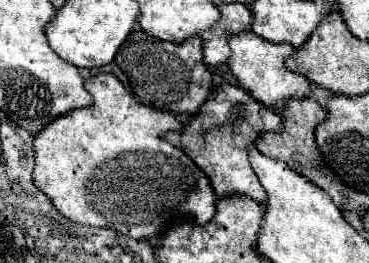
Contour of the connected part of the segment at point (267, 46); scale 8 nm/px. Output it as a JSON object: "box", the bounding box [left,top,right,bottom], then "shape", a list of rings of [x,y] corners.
{"box":[229,31,313,111],"shape":[[[245,31],[245,33],[233,35],[233,39],[229,39],[229,47],[231,47],[229,69],[239,79],[241,87],[245,91],[249,91],[265,107],[279,111],[291,99],[309,99],[313,95],[311,83],[303,75],[297,75],[291,69],[287,69],[287,65],[285,65],[285,59],[291,57],[291,53],[295,51],[291,45],[287,45],[287,43],[275,45],[275,43],[269,43],[267,39],[255,35],[253,31]]]}

